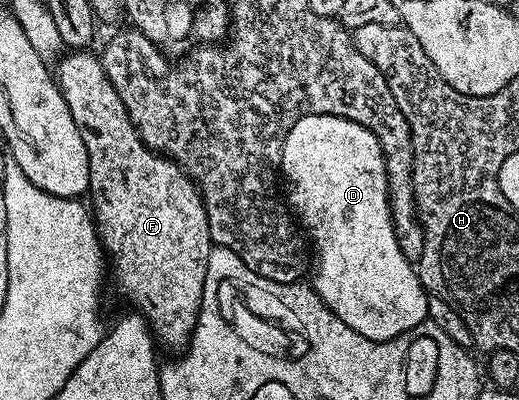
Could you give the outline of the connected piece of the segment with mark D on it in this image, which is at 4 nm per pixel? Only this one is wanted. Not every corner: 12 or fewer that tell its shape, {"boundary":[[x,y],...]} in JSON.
{"boundary":[[290,126],[280,175],[314,292],[379,343],[427,322],[380,141]]}

